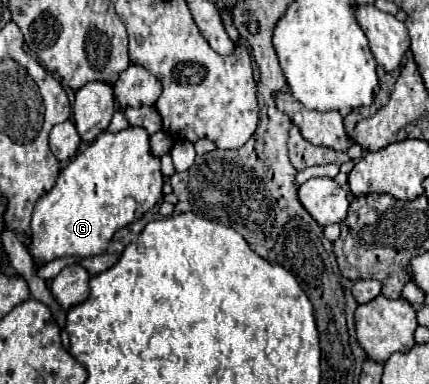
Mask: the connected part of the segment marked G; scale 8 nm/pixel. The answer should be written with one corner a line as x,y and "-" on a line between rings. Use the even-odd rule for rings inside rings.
143,128
101,134
59,172
55,186
37,200
27,244
35,266
65,256
103,254
119,228
139,220
163,198
161,186
161,164
151,154
149,134

